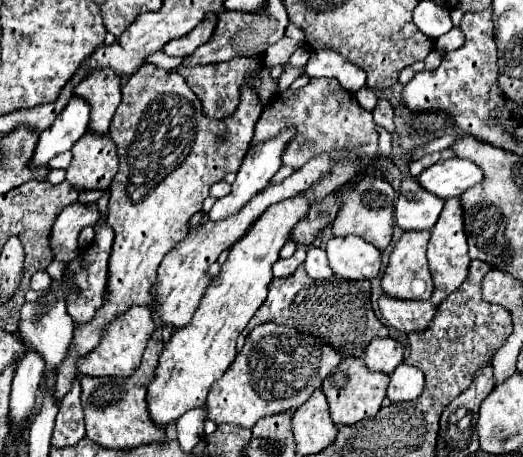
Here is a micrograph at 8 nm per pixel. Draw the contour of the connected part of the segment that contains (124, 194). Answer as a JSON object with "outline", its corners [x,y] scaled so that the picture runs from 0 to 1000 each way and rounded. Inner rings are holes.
{"outline":[[[289,140],[270,144],[235,188],[235,219],[212,263],[212,298],[224,319],[228,341],[228,376],[212,403],[212,433],[205,460],[205,486],[220,503],[216,551],[208,565],[208,617],[201,635],[201,661],[193,674],[182,678],[182,691],[166,709],[143,709],[140,744],[128,766],[128,779],[109,801],[105,814],[105,845],[101,845],[101,875],[113,884],[117,871],[136,853],[140,832],[151,823],[147,788],[178,770],[193,748],[193,726],[201,726],[208,700],[231,691],[254,665],[262,670],[293,670],[289,630],[300,617],[300,586],[315,556],[323,556],[338,530],[346,530],[361,508],[361,481],[369,468],[384,464],[388,438],[400,429],[400,411],[411,398],[423,398],[430,381],[453,376],[461,350],[484,302],[484,280],[503,245],[491,206],[484,206],[472,188],[465,188],[461,228],[446,258],[430,263],[403,263],[388,254],[384,228],[377,210],[365,201],[358,184],[346,184],[346,166],[335,153],[308,153]]]}

